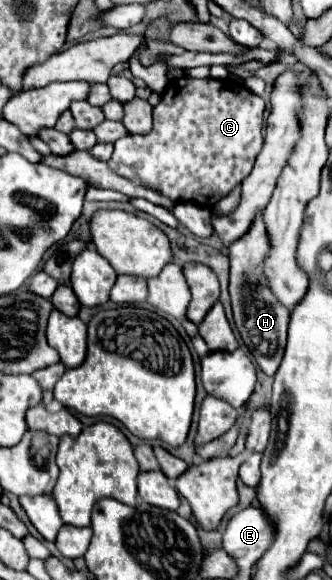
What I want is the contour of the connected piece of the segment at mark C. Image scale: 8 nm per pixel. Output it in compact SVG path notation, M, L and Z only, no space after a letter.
M187 74L171 78L161 94L161 102L153 108L155 128L143 136L127 134L119 138L107 164L117 174L173 202L193 202L211 210L249 176L263 146L263 112L263 98L233 78L197 80Z

